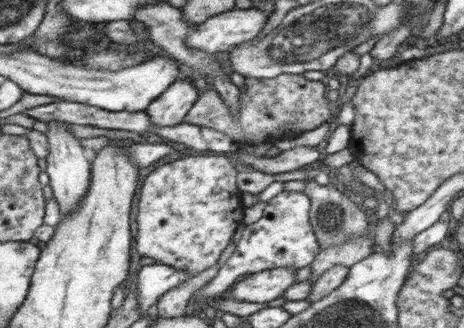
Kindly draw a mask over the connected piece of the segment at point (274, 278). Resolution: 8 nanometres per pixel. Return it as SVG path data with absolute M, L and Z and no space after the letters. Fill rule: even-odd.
M275 268L251 274L237 282L229 295L237 301L267 303L282 297L282 293L294 283L293 269Z

